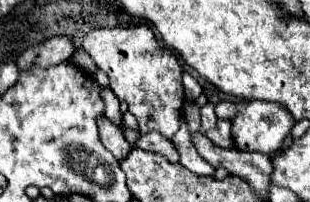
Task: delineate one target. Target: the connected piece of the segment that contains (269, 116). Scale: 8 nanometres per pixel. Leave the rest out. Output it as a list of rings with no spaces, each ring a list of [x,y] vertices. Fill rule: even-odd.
[[[246,101],[242,113],[232,119],[232,137],[242,151],[260,151],[272,155],[284,143],[294,127],[294,117],[272,101]]]

